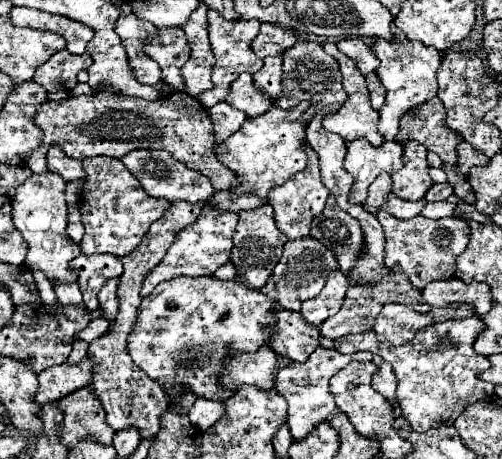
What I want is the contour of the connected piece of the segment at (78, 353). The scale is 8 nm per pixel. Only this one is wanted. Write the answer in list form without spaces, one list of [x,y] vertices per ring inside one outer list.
[[[75,340],[75,348],[73,348],[71,356],[67,358],[67,364],[69,364],[69,362],[71,362],[71,364],[79,364],[79,362],[87,356],[87,348],[89,348],[87,342],[83,342],[83,340]]]

